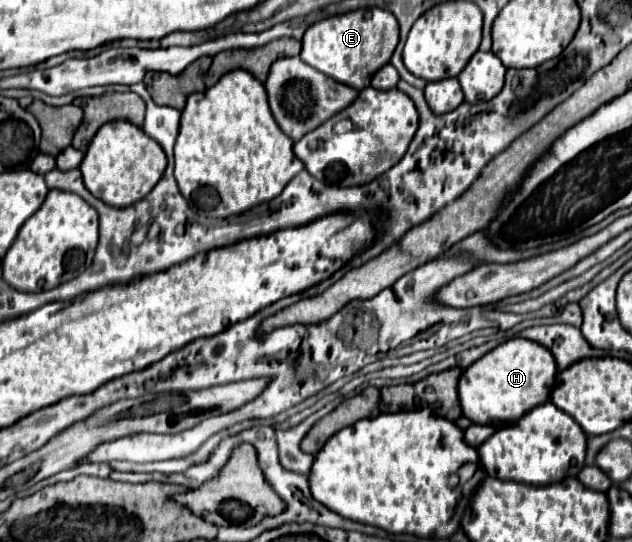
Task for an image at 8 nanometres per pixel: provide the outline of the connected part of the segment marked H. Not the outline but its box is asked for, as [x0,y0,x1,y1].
[458,338,556,428]

